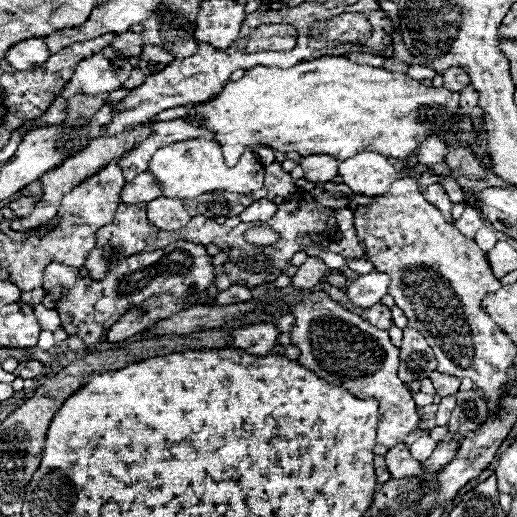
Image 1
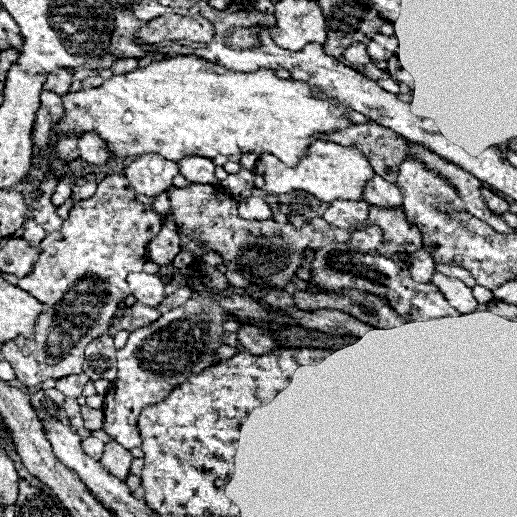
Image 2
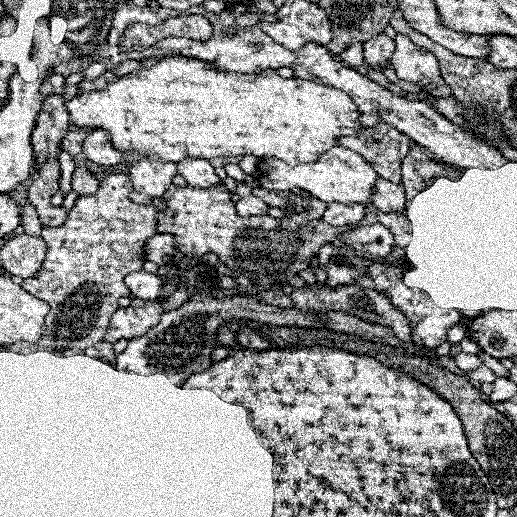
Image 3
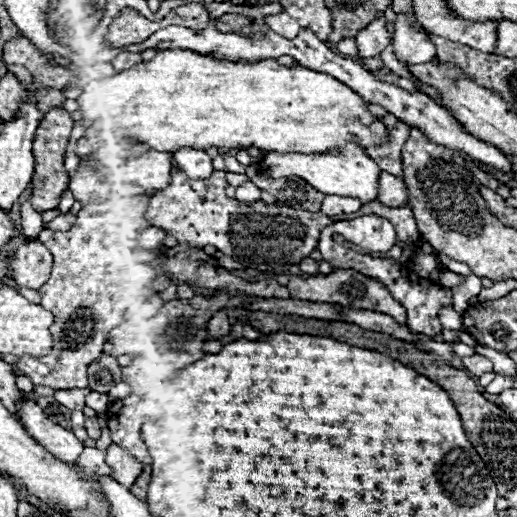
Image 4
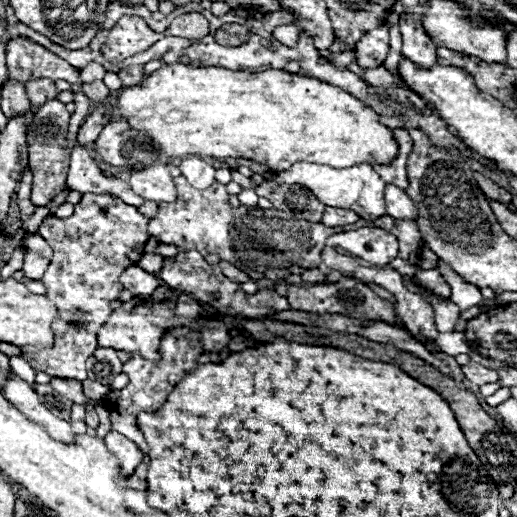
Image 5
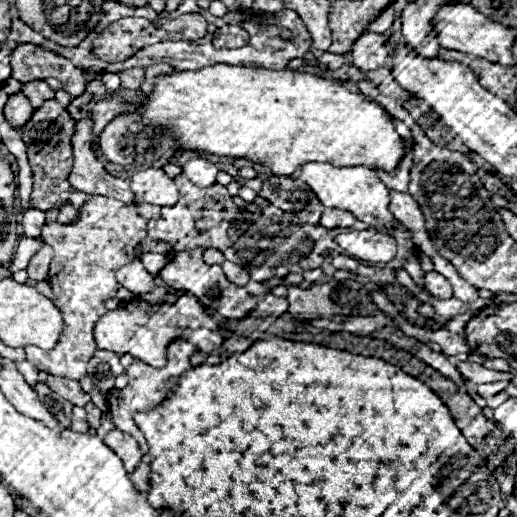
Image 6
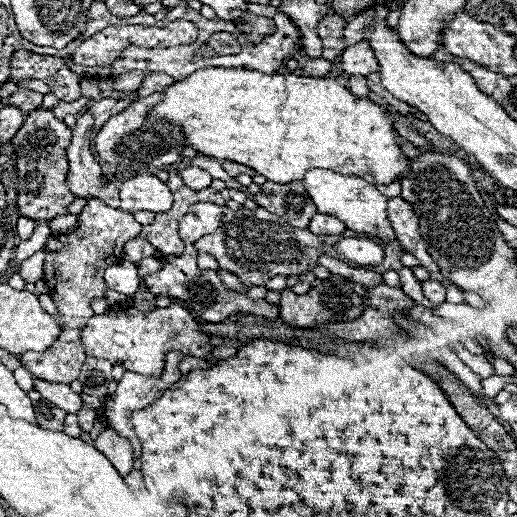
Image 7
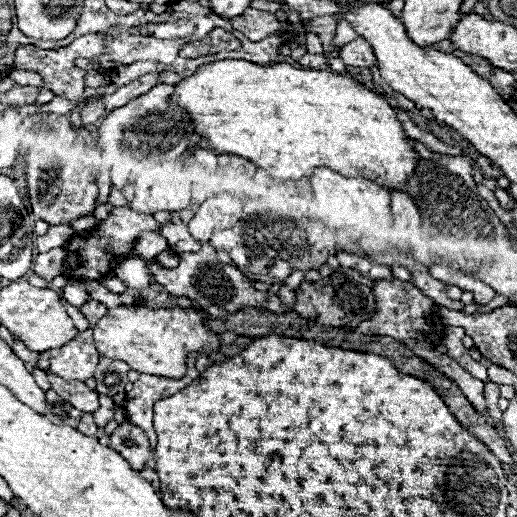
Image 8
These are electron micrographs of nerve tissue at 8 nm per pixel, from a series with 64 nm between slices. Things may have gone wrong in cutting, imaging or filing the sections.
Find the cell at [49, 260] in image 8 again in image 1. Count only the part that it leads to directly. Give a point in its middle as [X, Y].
[502, 259]

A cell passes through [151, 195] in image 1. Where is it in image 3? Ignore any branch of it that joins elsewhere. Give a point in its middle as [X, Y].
[390, 198]

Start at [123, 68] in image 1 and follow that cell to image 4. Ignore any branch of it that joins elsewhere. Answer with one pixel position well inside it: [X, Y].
[411, 46]

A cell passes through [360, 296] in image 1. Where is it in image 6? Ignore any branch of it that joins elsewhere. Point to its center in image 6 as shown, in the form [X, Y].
[133, 277]

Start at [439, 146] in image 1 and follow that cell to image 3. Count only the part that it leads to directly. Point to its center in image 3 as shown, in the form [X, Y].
[99, 148]

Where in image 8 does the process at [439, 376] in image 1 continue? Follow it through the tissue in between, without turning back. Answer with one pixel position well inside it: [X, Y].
[78, 394]

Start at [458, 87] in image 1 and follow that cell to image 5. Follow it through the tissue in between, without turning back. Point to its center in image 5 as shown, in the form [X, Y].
[40, 91]

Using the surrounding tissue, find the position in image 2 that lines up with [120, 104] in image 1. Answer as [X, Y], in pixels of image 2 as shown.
[396, 104]

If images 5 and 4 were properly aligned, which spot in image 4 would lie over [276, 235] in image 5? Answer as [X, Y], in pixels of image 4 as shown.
[274, 225]

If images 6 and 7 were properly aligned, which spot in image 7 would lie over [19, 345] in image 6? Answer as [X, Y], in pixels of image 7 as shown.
[11, 350]

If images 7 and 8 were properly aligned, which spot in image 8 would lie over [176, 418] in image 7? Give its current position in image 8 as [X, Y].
[192, 415]

